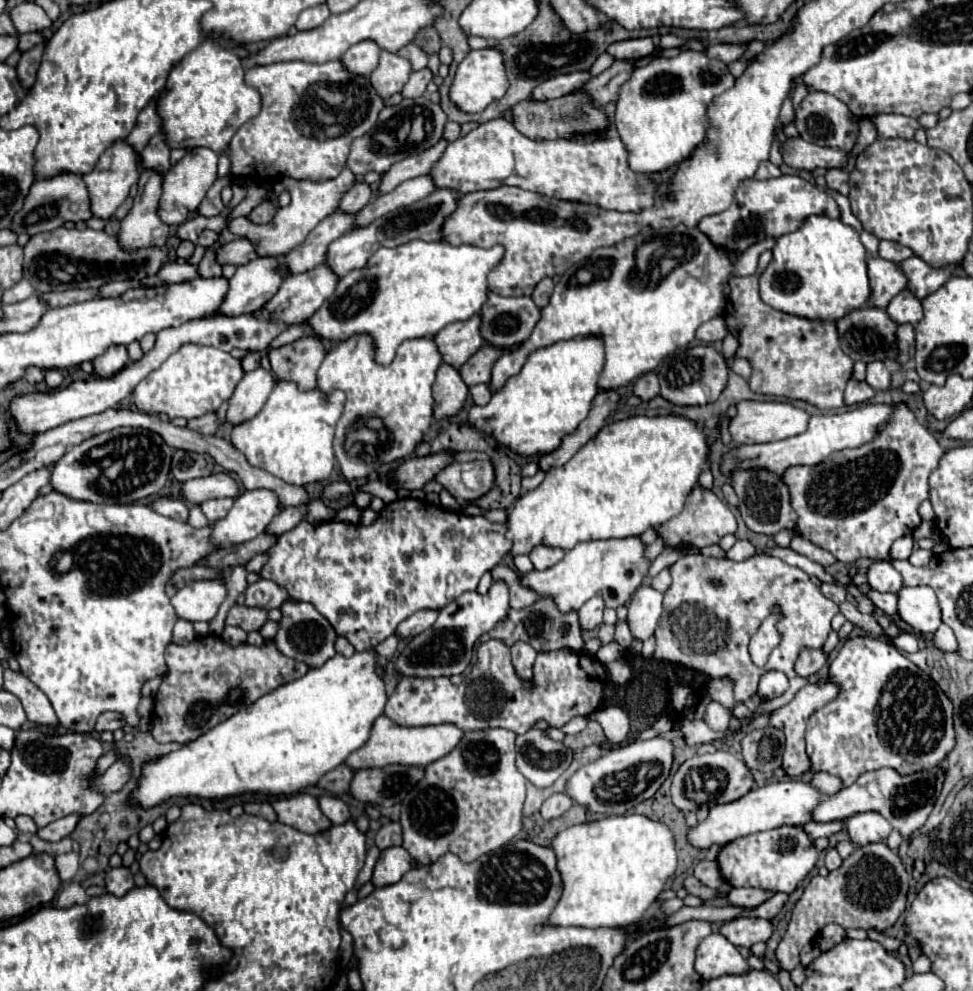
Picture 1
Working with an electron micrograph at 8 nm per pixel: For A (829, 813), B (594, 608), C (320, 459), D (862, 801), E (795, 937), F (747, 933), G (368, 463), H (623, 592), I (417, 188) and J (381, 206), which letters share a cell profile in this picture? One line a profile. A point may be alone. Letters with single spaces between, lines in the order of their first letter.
A D
B
C
E
F
G
H
I J

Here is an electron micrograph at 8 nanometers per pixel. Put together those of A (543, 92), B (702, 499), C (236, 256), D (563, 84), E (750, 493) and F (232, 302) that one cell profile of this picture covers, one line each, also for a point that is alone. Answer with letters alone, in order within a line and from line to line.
A D
B
C
E
F

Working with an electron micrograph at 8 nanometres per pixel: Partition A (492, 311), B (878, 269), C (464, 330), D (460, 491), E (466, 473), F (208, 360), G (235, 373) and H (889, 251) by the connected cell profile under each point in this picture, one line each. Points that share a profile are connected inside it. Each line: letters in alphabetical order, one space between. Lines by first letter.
A
B
C
D E
F G
H

